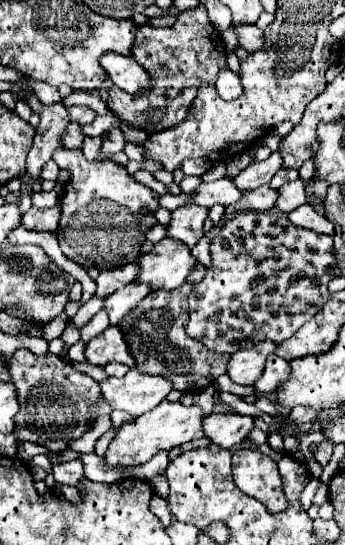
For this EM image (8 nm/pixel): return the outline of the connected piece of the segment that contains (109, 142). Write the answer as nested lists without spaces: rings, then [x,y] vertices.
[[[111,130],[111,136],[107,140],[103,140],[101,144],[101,154],[117,154],[125,148],[125,136],[121,130]]]

